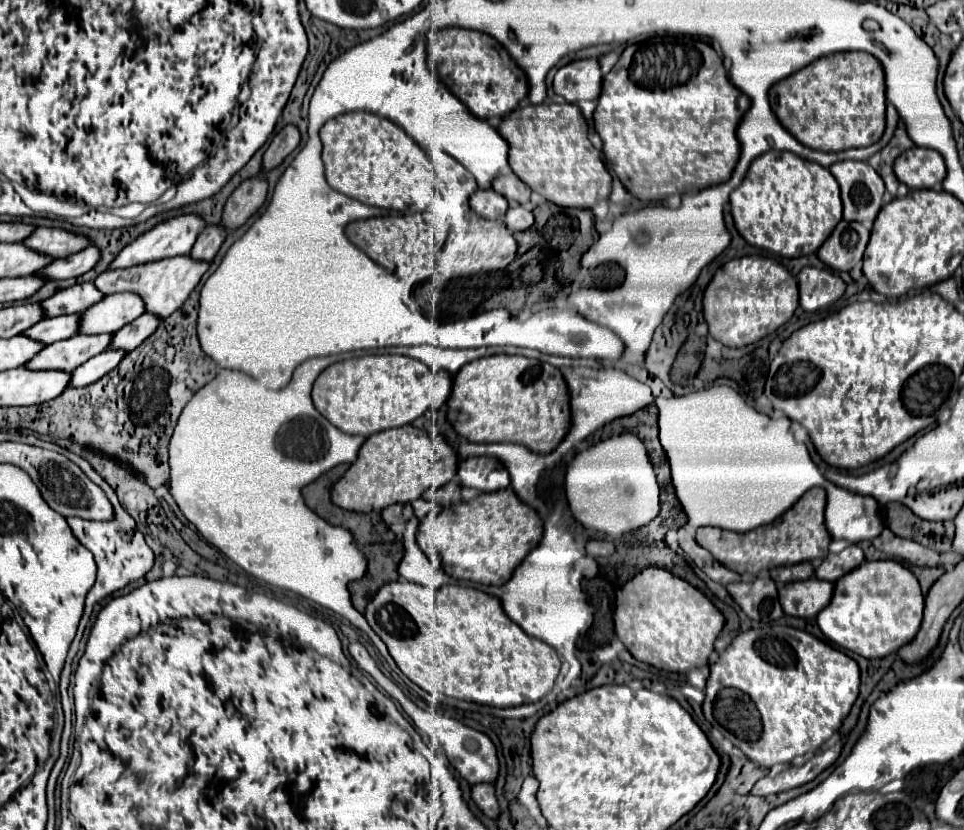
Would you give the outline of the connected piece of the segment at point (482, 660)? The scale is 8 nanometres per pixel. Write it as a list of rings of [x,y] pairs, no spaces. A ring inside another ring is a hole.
[[[393,581],[383,585],[367,603],[365,619],[387,645],[397,667],[429,693],[443,693],[491,707],[515,707],[545,697],[559,675],[561,661],[553,647],[525,635],[523,629],[503,613],[501,603],[493,595],[477,589],[443,585],[439,591],[433,591],[417,583]]]

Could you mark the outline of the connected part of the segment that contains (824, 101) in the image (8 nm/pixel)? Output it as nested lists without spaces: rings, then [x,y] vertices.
[[[863,51],[821,57],[769,89],[769,103],[781,125],[805,147],[845,151],[877,143],[885,129],[885,75],[881,63]]]

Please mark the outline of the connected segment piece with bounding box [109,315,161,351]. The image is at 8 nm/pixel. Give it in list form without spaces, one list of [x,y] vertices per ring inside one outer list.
[[[141,315],[137,317],[133,323],[121,327],[121,331],[113,333],[109,349],[113,351],[133,351],[135,347],[139,347],[159,325],[161,321],[155,315]]]

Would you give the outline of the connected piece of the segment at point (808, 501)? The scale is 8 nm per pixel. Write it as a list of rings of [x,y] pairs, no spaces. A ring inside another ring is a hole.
[[[821,487],[809,489],[789,511],[779,515],[773,523],[757,527],[755,531],[735,533],[717,527],[701,527],[697,529],[697,543],[705,547],[719,563],[725,563],[731,571],[737,573],[753,573],[773,569],[779,565],[795,565],[801,561],[823,559],[829,551],[831,535],[825,529],[823,513],[825,513],[825,491]]]

